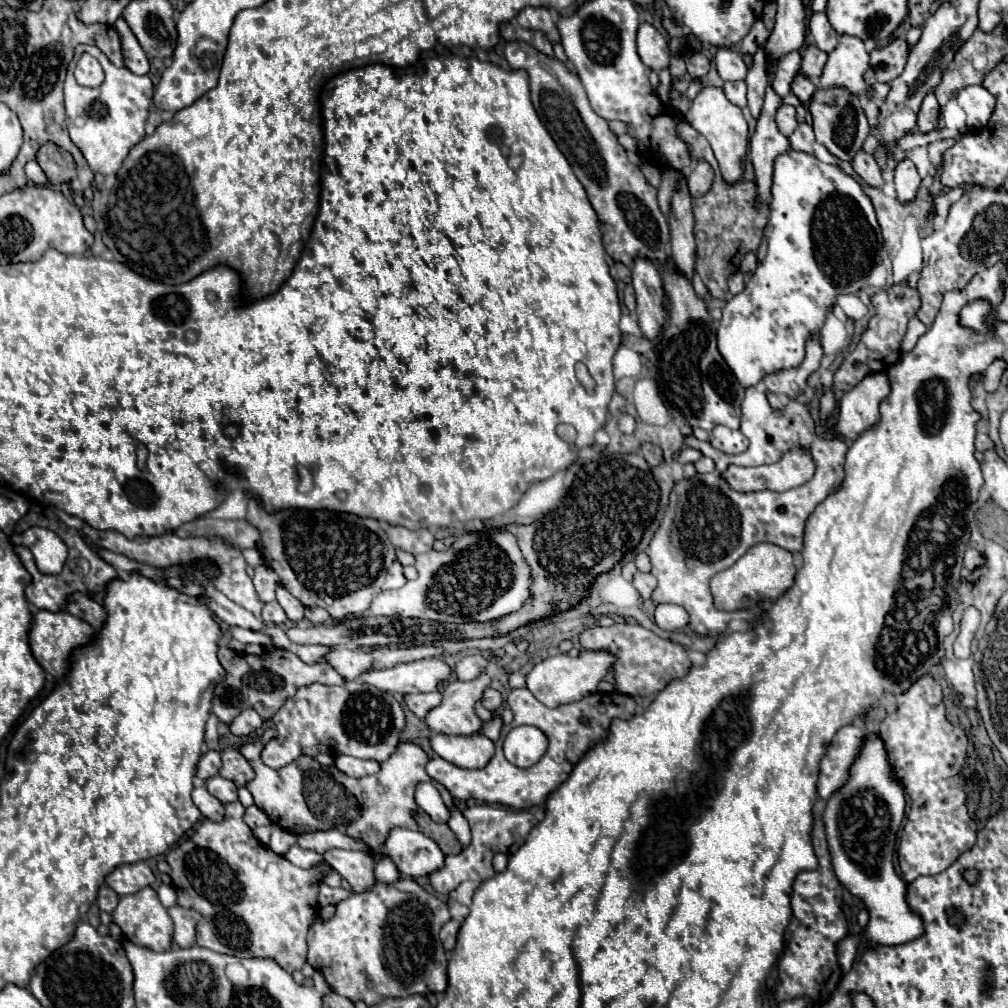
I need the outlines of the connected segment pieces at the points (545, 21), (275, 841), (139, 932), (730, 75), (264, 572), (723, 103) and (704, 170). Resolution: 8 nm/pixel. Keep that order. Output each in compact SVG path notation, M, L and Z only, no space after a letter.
M524 8L518 16L516 22L520 28L526 30L540 30L546 34L546 38L550 40L550 44L558 44L560 42L560 34L550 18L550 12L546 8Z
M272 826L272 838L270 838L270 842L268 842L268 846L270 846L272 852L284 856L284 854L290 850L290 846L294 846L294 844L296 844L296 836L294 836L294 834L286 832L284 828Z
M144 888L136 894L130 896L122 896L120 898L120 908L116 908L112 912L112 918L118 926L122 926L122 932L126 934L126 938L138 946L150 948L154 952L166 952L172 948L172 932L174 932L174 922L168 916L166 908L160 904L158 894L154 888Z
M720 48L716 58L716 68L718 68L718 74L722 80L744 80L746 74L748 74L748 68L740 56L740 52L736 50L730 50L730 48Z
M264 564L258 566L258 568L254 570L252 582L254 582L254 588L256 588L258 600L260 600L262 604L272 602L272 600L276 598L274 592L276 592L276 588L278 588L278 576L276 576L276 572L274 572L272 568L268 568L268 566L264 566Z
M708 86L708 88L702 88L698 92L698 96L694 98L694 102L692 102L692 106L686 114L686 120L694 130L698 130L710 142L724 180L726 182L740 180L742 172L744 172L742 170L742 160L744 160L746 150L748 150L748 124L742 116L742 110L738 106L734 106L724 96L722 88Z
M698 160L694 164L694 168L686 174L686 182L688 182L688 190L690 190L690 196L704 196L712 182L714 182L714 172L712 172L712 166L706 162L706 160Z

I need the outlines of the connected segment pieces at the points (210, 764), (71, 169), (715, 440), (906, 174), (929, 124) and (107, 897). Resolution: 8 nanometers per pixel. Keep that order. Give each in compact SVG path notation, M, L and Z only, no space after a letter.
M208 750L200 762L198 762L198 772L196 776L202 778L202 780L208 780L212 776L216 776L220 772L220 766L222 766L222 760L220 760L220 752L216 750Z
M46 142L44 146L40 146L40 150L36 154L36 162L44 170L48 182L54 186L70 182L76 176L76 164L74 164L74 158L70 156L70 152L66 152L64 148L60 148L52 142Z
M718 426L712 430L710 444L724 454L740 454L748 448L746 436L742 436L740 430L730 430L726 426Z
M904 158L896 164L896 174L894 174L894 186L898 194L898 202L906 204L916 198L916 192L920 188L920 176L916 166L912 164L910 158Z
M930 94L928 98L924 98L922 106L920 106L920 112L918 112L918 132L920 134L926 134L926 132L932 132L938 128L938 102L934 98L934 94Z
M102 886L100 892L98 892L98 906L100 906L100 910L112 912L112 910L118 906L118 898L120 898L120 896L118 896L112 888Z

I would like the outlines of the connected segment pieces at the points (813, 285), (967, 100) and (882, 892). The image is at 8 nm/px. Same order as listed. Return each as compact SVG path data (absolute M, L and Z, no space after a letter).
M788 150L782 156L778 156L778 160L774 162L774 184L772 184L770 218L768 218L768 224L764 228L762 244L758 248L758 268L756 268L754 276L750 278L750 282L746 284L746 288L740 294L736 294L732 300L726 302L726 306L722 308L722 320L720 320L720 328L718 328L718 350L720 350L722 358L726 360L726 364L730 366L730 370L734 372L734 376L738 378L738 382L744 388L750 388L750 386L758 384L768 374L800 366L802 360L804 360L804 354L806 354L804 352L806 342L820 334L820 330L824 326L824 320L826 320L826 314L836 304L836 296L840 296L840 294L856 294L858 290L864 288L864 284L866 284L864 278L870 274L870 270L878 262L880 248L882 248L882 234L880 234L880 226L876 222L876 214L874 214L874 208L872 208L872 202L868 200L868 196L862 192L862 186L854 178L844 174L838 166L824 164L816 156L810 156L810 154L804 154L804 152Z
M966 86L958 92L958 104L968 114L968 130L982 130L994 112L994 96L984 86Z
M870 734L858 760L850 768L848 782L830 796L824 810L826 838L836 878L844 888L848 888L850 894L866 904L870 914L862 934L846 936L838 942L838 964L842 974L850 972L858 944L874 942L882 946L896 946L912 942L924 934L922 918L906 902L906 882L894 872L892 864L896 832L904 820L904 808L904 792L902 786L890 776L884 744L876 734Z

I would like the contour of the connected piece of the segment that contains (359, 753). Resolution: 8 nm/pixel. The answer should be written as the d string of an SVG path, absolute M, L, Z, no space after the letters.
M362 680L344 682L342 686L302 686L294 698L286 700L272 722L276 724L278 736L264 746L260 756L262 762L274 770L294 762L300 754L316 758L316 752L384 762L394 754L398 736L406 724L400 702L392 694Z

